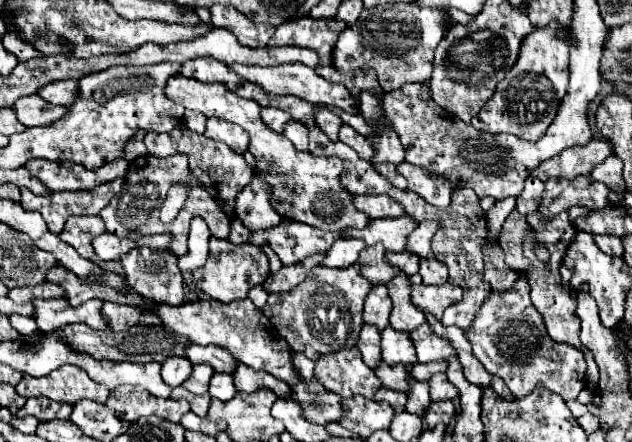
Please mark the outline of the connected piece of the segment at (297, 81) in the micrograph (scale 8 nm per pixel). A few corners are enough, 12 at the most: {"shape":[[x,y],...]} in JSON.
{"shape":[[228,64],[268,94],[292,94],[312,104],[358,112],[342,84],[310,66]]}

